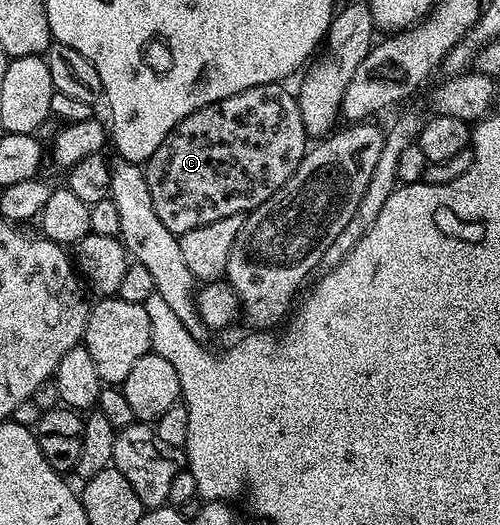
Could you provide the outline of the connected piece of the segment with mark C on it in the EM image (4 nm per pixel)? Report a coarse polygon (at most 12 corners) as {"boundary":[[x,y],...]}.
{"boundary":[[281,82],[195,110],[145,161],[180,238],[248,214],[307,151]]}

